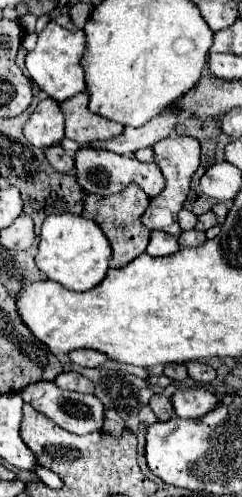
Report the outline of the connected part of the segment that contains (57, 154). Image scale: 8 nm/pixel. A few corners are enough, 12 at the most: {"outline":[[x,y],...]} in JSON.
{"outline":[[60,145],[46,147],[48,163],[60,171],[74,169],[74,157]]}

